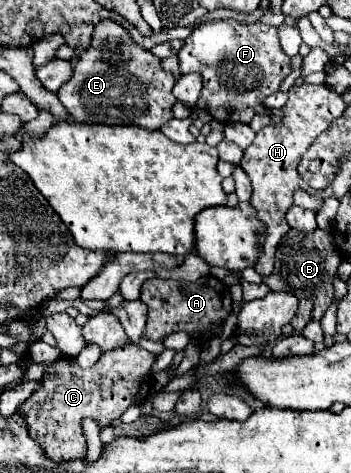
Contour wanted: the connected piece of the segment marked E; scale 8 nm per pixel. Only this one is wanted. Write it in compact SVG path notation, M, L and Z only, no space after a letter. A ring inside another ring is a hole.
M103 34L107 43L119 44L119 61L109 61L101 51L87 49L79 55L75 63L73 77L59 89L57 97L77 123L95 123L95 125L139 125L149 131L161 129L173 115L173 95L171 89L175 79L171 73L159 67L159 59L147 49L118 38L118 34Z

